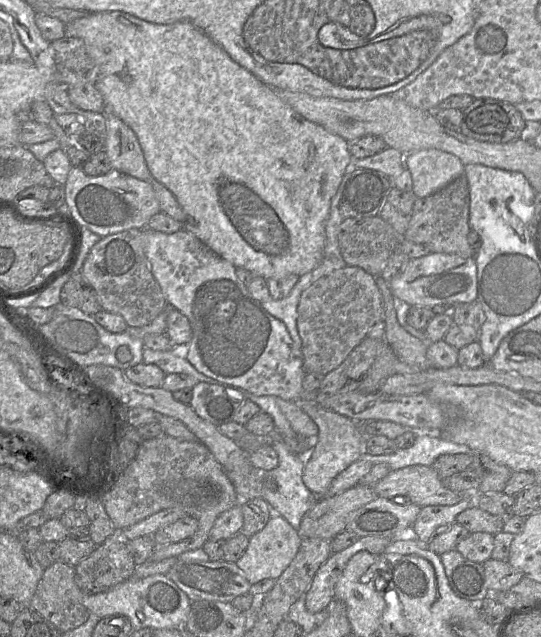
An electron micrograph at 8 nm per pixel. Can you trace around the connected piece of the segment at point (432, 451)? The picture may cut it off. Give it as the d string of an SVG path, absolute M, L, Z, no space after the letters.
M418 433L414 443L408 448L398 448L395 452L384 455L372 455L363 450L359 459L373 465L385 463L391 470L398 470L410 465L432 466L439 456L470 452L470 448L466 445L457 444L428 433Z

